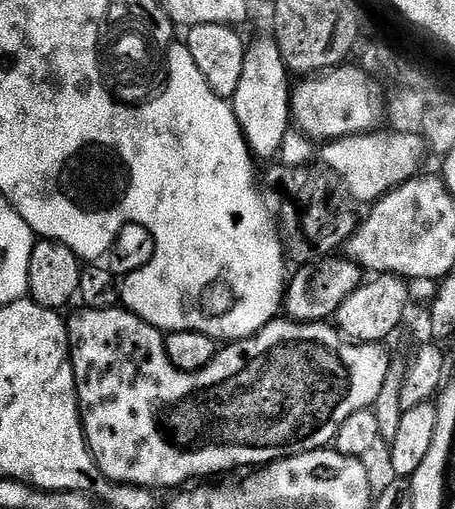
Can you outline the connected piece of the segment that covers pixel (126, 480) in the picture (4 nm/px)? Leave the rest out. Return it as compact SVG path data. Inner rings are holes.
M82 308L80 310L79 314L69 315L68 325L70 328L70 359L74 365L74 379L78 389L78 409L82 411L82 426L86 429L86 442L90 446L90 451L100 472L104 472L104 476L110 482L123 486L145 486L147 490L155 492L166 490L169 486L182 488L195 480L210 480L213 479L210 478L213 474L226 474L229 470L240 469L241 466L261 468L269 463L277 462L279 458L291 458L293 454L303 454L309 450L329 447L337 439L340 428L344 424L344 420L348 420L348 416L373 407L384 385L385 376L388 375L391 360L391 355L385 354L381 345L352 342L325 321L275 320L250 338L223 345L212 360L212 364L208 364L196 372L184 372L180 368L176 368L176 364L172 364L172 360L168 360L163 331L140 320L132 311L125 308Z

